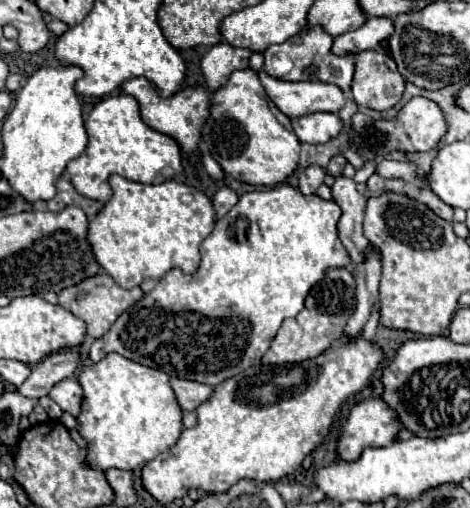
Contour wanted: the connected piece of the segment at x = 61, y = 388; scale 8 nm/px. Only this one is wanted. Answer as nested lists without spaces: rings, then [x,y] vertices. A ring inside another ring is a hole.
[[[64,379],[56,383],[48,393],[48,397],[54,399],[62,407],[62,411],[78,417],[80,403],[82,403],[82,387],[76,379]]]

